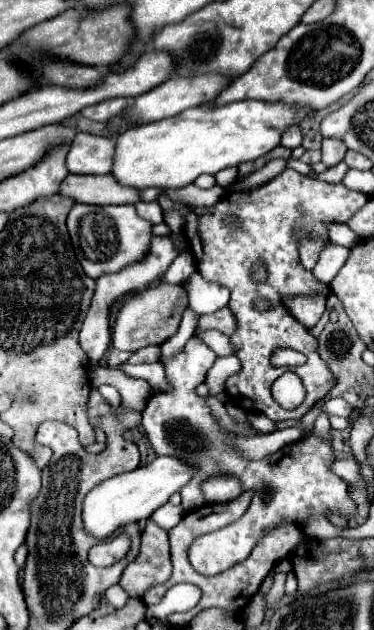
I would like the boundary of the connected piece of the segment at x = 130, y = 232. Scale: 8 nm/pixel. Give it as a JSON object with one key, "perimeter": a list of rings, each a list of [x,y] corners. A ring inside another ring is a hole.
{"perimeter":[[[76,204],[68,214],[68,232],[84,272],[90,278],[100,278],[108,272],[120,272],[122,268],[146,258],[150,250],[152,224],[140,218],[134,206]]]}

